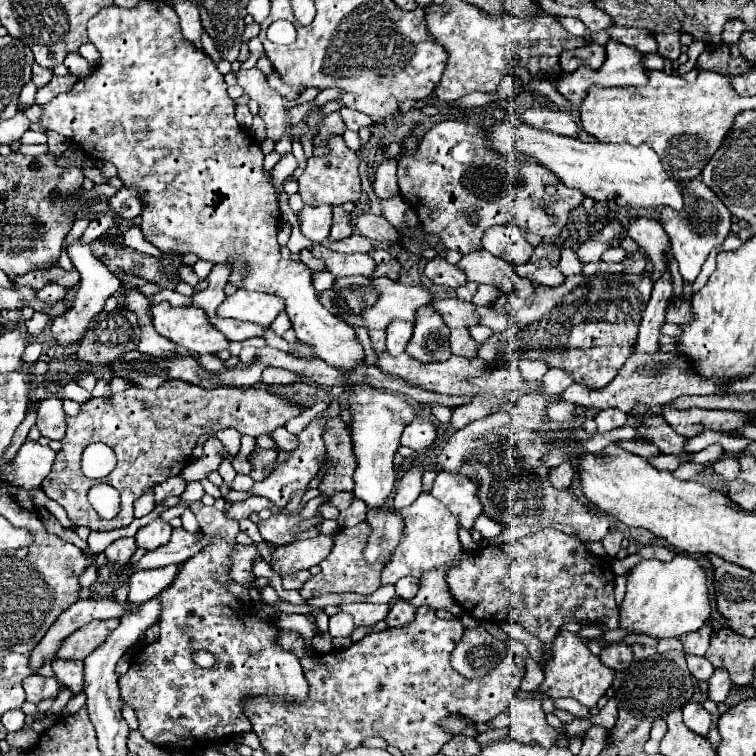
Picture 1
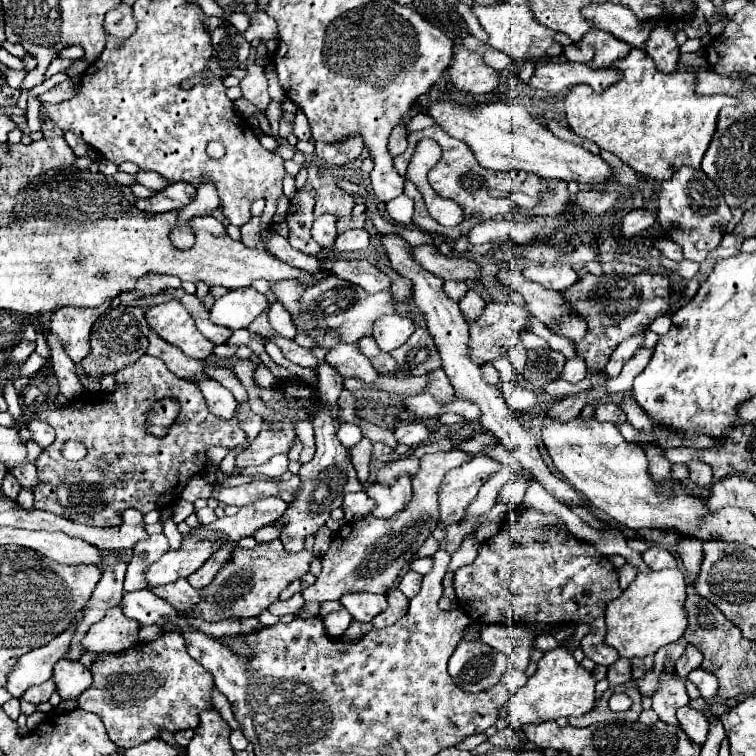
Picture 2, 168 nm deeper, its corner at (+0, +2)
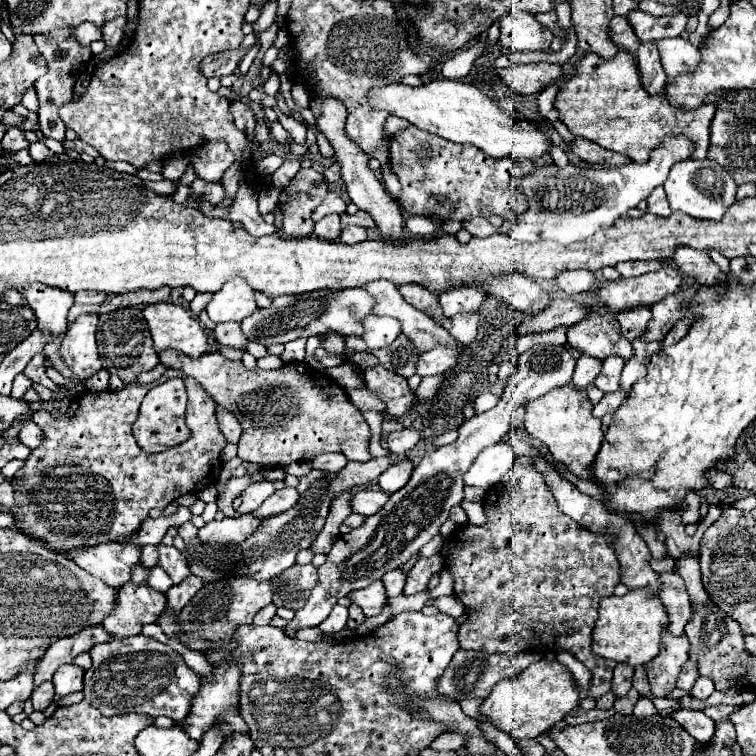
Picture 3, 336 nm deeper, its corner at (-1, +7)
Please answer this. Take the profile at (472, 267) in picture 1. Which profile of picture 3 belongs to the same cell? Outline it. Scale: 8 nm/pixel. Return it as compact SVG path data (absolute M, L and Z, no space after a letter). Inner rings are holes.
M589 312L587 318L567 328L567 342L585 354L605 360L615 354L623 360L631 358L631 340L621 336L621 328L609 312Z

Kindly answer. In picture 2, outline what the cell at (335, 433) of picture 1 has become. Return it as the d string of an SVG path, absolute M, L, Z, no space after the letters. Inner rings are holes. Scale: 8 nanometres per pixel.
M324 361L318 365L318 388L320 395L320 409L314 417L314 433L316 433L316 455L310 463L304 463L300 467L300 489L294 497L294 501L288 505L284 515L278 519L282 525L280 541L288 553L298 553L304 549L304 539L308 535L316 535L316 531L328 521L330 511L342 505L342 499L346 493L360 491L362 485L356 477L356 469L352 467L348 459L348 449L338 441L338 421L332 419L332 405L337 404L339 395L343 389L343 378Z

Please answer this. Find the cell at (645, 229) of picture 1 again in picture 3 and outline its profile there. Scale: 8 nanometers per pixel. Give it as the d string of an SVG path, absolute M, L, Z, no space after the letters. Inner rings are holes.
M677 248L673 254L675 266L691 278L699 278L701 284L713 284L715 278L723 278L723 272L705 252L697 252L693 248Z

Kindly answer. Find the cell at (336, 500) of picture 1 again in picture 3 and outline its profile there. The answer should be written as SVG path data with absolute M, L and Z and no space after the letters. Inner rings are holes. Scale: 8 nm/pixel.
M359 490L355 492L353 500L351 500L351 508L353 512L361 514L361 516L373 516L375 512L381 510L381 506L387 502L387 494L381 492L381 490Z

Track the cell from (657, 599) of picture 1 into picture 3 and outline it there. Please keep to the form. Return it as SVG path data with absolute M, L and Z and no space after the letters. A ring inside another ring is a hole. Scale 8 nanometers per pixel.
M627 592L625 596L609 596L601 600L599 604L599 620L593 630L593 652L601 658L611 658L615 662L625 662L629 666L637 664L647 664L657 656L661 648L661 632L665 632L669 626L669 616L661 604L659 596L649 596L649 592Z

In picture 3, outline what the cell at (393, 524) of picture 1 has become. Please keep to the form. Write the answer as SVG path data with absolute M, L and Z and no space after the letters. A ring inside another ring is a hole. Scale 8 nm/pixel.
M405 458L405 460L393 464L391 468L387 468L387 470L377 478L377 482L379 482L379 486L381 486L383 492L395 494L401 486L405 486L405 484L409 482L411 470L413 470L413 462Z

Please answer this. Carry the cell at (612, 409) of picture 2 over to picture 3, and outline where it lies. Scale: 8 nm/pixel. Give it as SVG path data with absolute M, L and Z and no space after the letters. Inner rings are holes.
M609 392L609 394L605 394L603 396L603 400L593 408L593 416L597 416L597 418L603 418L605 414L613 414L613 412L617 412L617 408L625 402L625 398L627 398L627 394L625 392Z

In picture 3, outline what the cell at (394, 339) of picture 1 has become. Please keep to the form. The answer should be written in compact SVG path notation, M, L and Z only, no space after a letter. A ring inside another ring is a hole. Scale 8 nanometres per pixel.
M369 314L369 316L363 320L363 326L365 326L363 340L365 340L365 344L369 346L369 350L389 346L389 344L393 344L393 340L401 334L399 322L393 320L393 318L389 318L389 316Z

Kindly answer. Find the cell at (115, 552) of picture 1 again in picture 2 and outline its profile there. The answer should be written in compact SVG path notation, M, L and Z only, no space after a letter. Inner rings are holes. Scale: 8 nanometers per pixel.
M108 555L106 557L106 565L108 569L102 573L102 579L98 583L98 587L92 593L92 599L86 605L84 617L80 619L70 649L66 653L66 659L74 659L80 661L80 657L86 653L86 649L80 645L82 637L88 633L88 629L98 623L102 617L106 615L109 608L120 604L123 595L124 573L126 573L126 563L120 561L116 555Z

